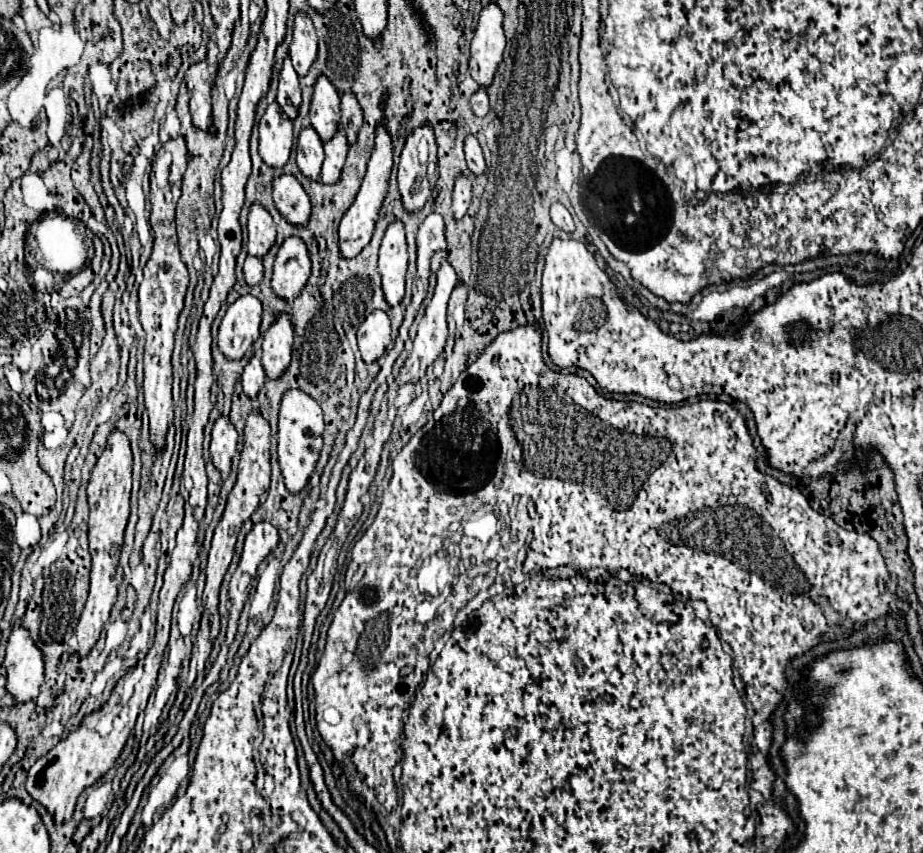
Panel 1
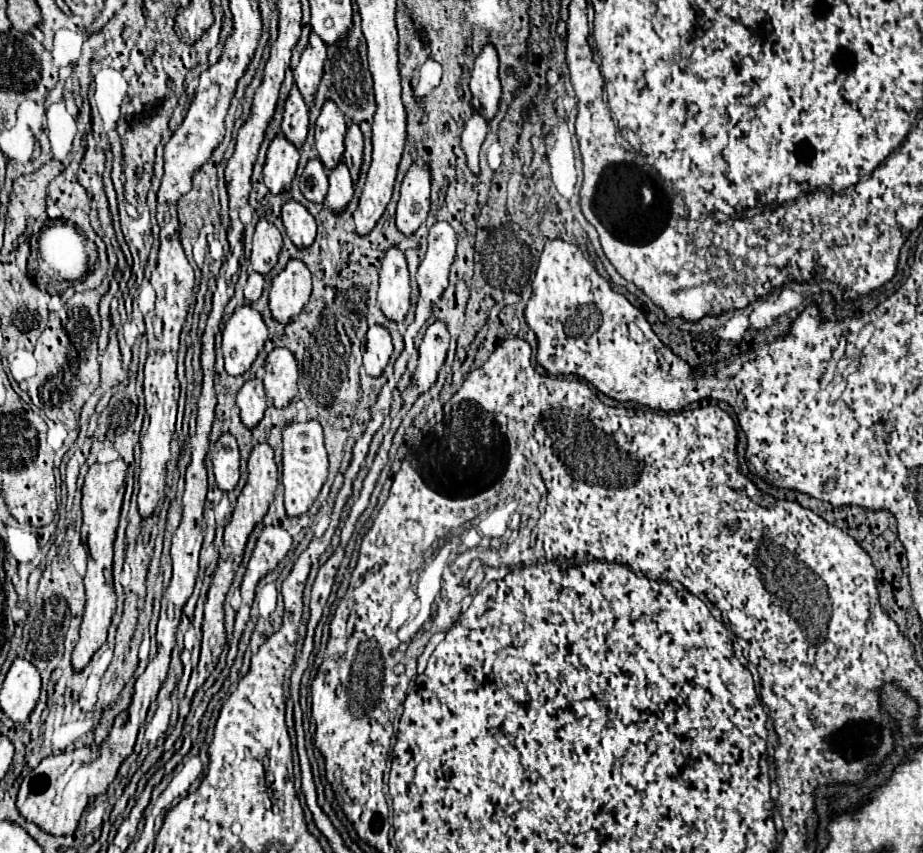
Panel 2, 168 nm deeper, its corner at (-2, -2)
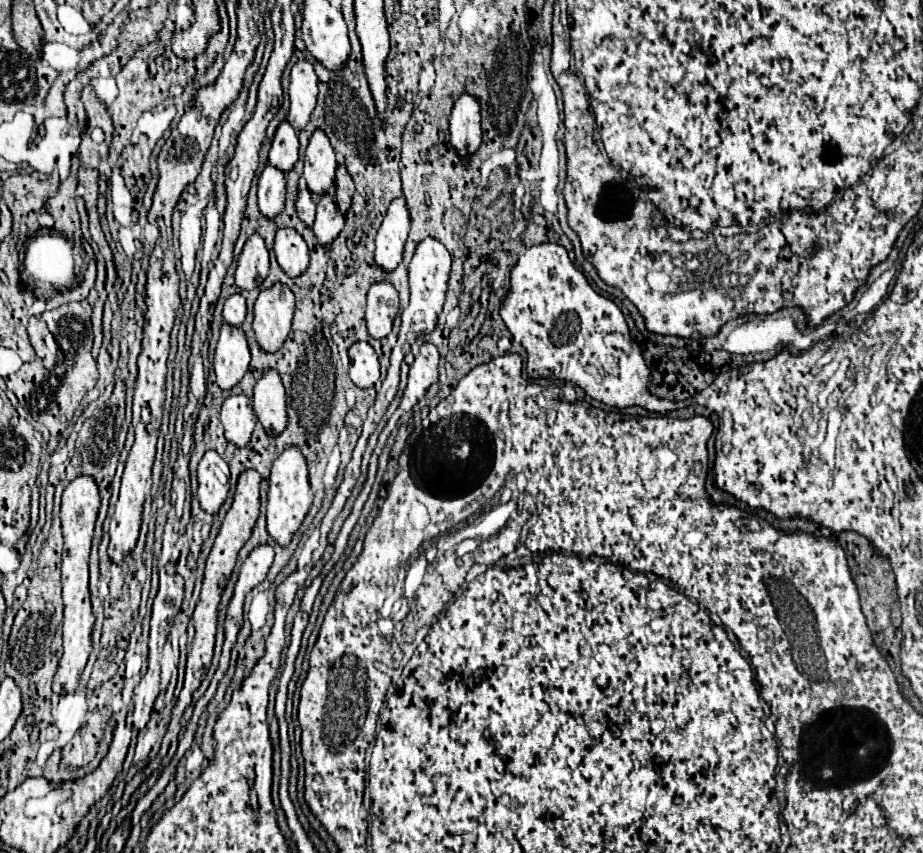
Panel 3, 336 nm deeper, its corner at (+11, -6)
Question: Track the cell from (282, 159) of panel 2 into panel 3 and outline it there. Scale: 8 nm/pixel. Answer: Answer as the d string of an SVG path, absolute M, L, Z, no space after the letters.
M267 162L257 180L257 186L259 186L257 196L261 214L267 218L277 216L285 206L285 172L273 168L273 164Z

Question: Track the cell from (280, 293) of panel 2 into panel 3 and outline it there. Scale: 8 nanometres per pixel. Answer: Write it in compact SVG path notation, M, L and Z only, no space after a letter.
M273 284L259 294L255 302L253 330L259 346L265 352L275 352L285 342L291 330L291 318L295 310L295 296L289 286Z

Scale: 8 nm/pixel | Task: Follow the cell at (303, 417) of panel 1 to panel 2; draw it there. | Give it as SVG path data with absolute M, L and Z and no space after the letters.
M314 420L310 422L292 422L284 428L284 470L282 470L282 484L284 484L284 508L290 518L298 518L308 512L314 500L320 494L322 484L328 476L328 458L324 450L322 426Z

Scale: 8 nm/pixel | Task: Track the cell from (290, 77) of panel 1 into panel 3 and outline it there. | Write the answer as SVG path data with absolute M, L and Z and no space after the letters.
M281 122L275 136L273 136L273 144L269 150L269 162L285 172L289 172L293 168L293 164L297 162L299 156L299 140L297 140L297 132L293 132L293 128L289 128L289 122Z

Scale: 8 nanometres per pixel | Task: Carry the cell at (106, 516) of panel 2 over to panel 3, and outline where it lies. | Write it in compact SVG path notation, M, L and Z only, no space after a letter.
M77 476L67 484L63 492L63 504L61 504L61 524L63 524L63 538L65 538L65 554L63 554L63 566L61 566L63 604L65 604L63 656L59 660L59 668L53 680L53 692L59 692L59 694L69 694L77 688L79 676L93 650L91 632L95 624L95 614L91 608L91 594L89 594L89 552L91 552L91 540L93 540L99 506L101 506L101 494L93 476Z

